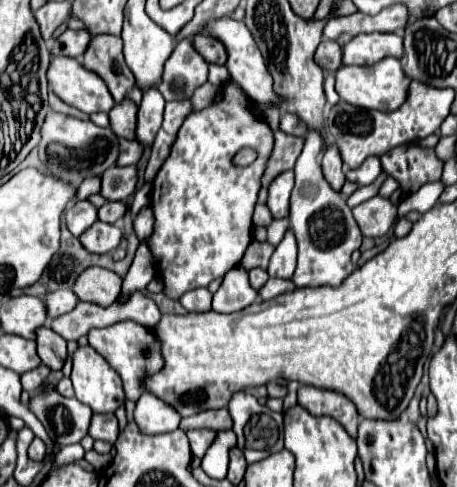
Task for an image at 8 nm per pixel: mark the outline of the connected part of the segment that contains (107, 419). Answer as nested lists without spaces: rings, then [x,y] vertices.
[[[93,414],[91,426],[89,426],[89,436],[93,440],[103,440],[103,442],[115,444],[115,440],[119,436],[115,414]]]

